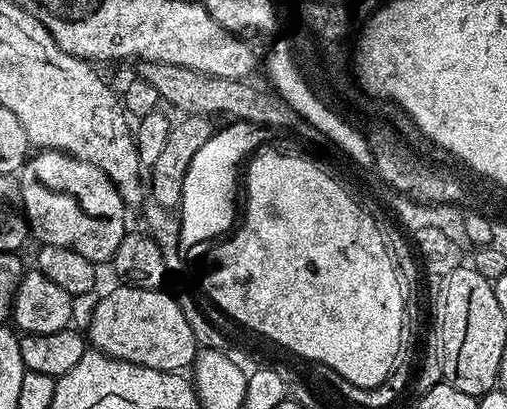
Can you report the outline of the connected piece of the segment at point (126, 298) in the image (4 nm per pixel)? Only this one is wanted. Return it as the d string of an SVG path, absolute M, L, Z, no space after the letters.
M118 285L108 295L99 295L99 304L90 323L86 324L85 335L94 350L101 351L113 359L120 359L138 367L148 367L158 371L182 372L182 367L190 368L197 358L197 344L181 305L174 294L166 295L163 289L145 289L134 285Z

